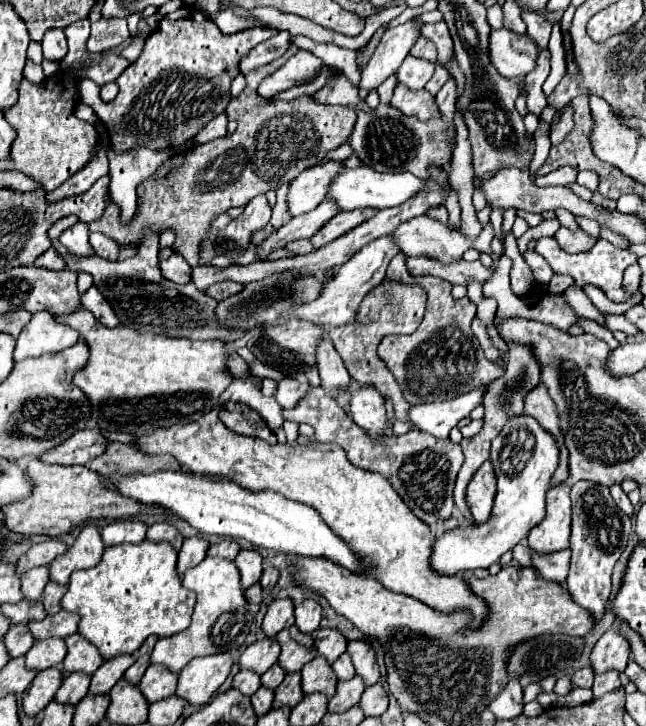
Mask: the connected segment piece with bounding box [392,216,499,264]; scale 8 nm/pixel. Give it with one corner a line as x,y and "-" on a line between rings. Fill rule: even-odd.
416,216
416,218
410,218
408,222
402,222
394,232
392,232
392,238
394,242
398,244
400,252
404,252
406,256
430,256
430,258
436,258
440,262
452,262
452,260
460,260
462,254
470,248
477,249
479,252
488,253
493,261
499,259
494,255
491,250
491,241
494,237
494,228
492,224
488,222
480,236
477,238
466,238
460,230
450,230
446,228
444,224
440,224
438,220
430,218
430,216

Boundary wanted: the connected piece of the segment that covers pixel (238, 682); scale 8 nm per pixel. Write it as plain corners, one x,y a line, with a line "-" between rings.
240,670
234,676
234,688
238,688
240,692
244,692
246,696
252,696
258,688
260,688
260,676
252,670

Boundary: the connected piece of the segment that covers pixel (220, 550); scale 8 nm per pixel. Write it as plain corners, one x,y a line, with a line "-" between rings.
226,538
214,546
210,546
208,550
208,556
220,556
220,558
226,558
226,560
234,560
240,552
240,544
232,538

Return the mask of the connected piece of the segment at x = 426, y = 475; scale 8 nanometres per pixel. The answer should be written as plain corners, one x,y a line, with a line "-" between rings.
322,386
310,388
308,394
294,408
284,408
282,416
284,420
310,424
316,430
314,434
316,442
338,444
340,448
344,448
348,460
354,466
370,470
370,472
380,472
384,478
388,478
388,482
400,494
406,506
424,524
430,526
452,516
454,480
464,462
460,444
454,444
448,438
440,440
440,438
434,438
432,434
412,430
404,436
388,436
384,438
384,446
376,446
376,442
368,442
368,436
364,434
364,430
360,430
352,422
352,418
338,406
336,398
326,394

